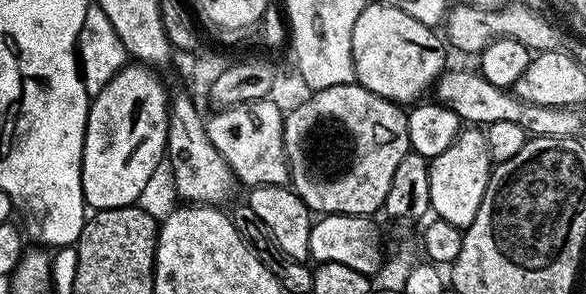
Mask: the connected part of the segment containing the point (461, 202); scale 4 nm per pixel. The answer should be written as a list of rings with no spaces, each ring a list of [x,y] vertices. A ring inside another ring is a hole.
[[[461,130],[450,149],[446,149],[446,153],[438,153],[438,157],[431,159],[428,164],[431,210],[435,218],[450,221],[450,225],[461,229],[469,227],[474,217],[478,217],[478,205],[482,205],[482,197],[486,193],[493,166],[484,131]]]

